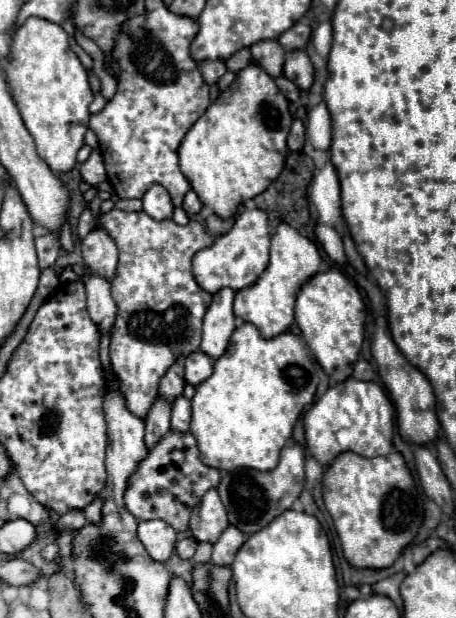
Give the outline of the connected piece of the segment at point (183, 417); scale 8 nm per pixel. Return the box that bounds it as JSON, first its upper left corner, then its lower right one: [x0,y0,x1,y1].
[171,396,191,432]

